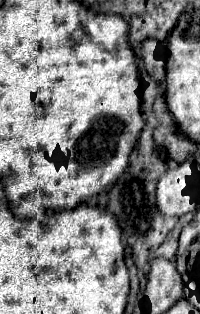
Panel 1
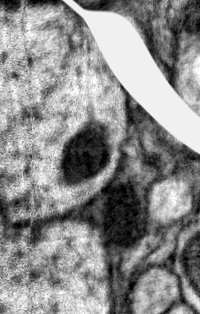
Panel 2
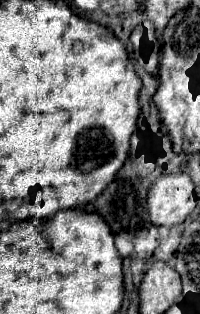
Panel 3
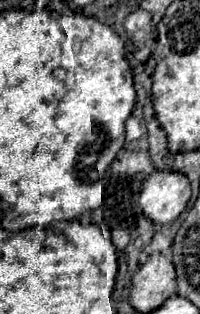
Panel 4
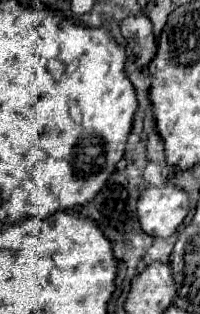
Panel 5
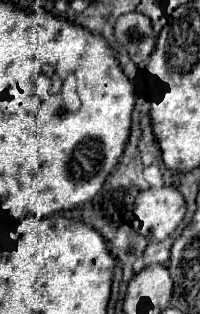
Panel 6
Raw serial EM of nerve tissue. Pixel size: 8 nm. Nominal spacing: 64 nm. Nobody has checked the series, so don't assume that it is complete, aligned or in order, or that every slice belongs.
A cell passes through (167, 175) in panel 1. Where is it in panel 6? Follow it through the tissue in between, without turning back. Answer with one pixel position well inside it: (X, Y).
(157, 213)

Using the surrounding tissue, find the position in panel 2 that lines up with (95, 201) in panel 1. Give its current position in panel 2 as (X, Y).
(83, 211)

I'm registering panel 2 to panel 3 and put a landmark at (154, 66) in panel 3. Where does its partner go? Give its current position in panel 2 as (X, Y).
(167, 55)

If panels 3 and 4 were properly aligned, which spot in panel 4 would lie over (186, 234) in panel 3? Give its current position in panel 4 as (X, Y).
(184, 225)

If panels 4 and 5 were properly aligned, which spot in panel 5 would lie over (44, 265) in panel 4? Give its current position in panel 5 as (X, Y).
(42, 256)

